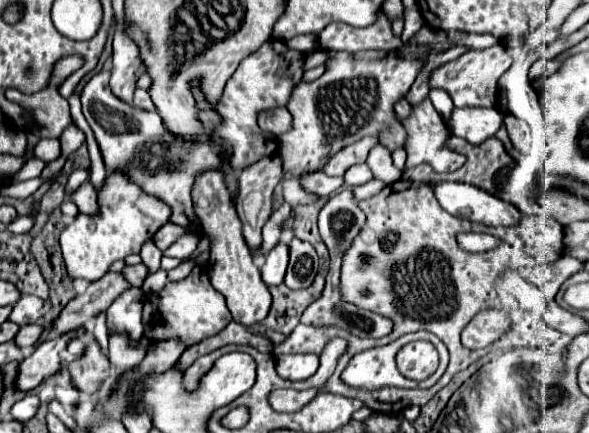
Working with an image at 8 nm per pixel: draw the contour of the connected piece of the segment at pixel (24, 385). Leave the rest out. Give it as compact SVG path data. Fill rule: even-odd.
M77 330L77 332L69 332L63 334L61 338L55 340L47 340L43 344L37 346L37 350L25 358L19 366L19 376L17 376L17 390L21 392L29 392L35 386L39 386L47 376L53 376L61 370L61 350L67 348L69 340L75 336L85 334L85 330Z

